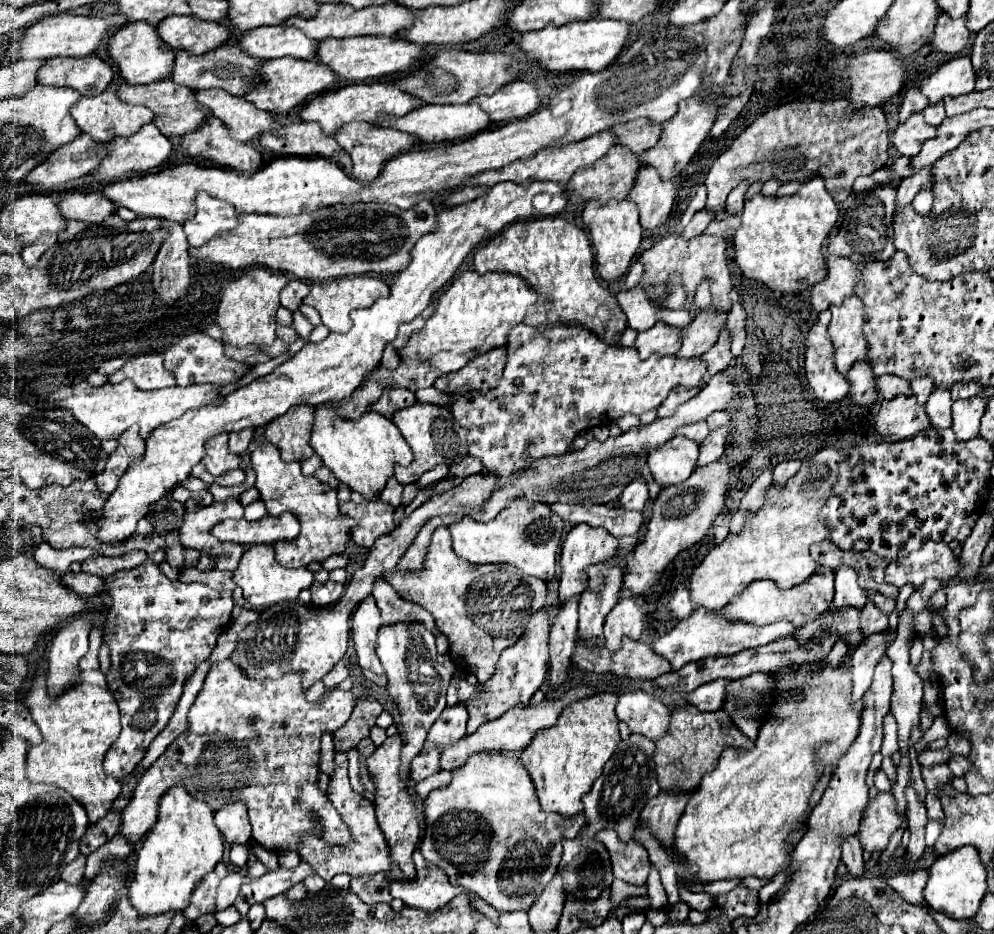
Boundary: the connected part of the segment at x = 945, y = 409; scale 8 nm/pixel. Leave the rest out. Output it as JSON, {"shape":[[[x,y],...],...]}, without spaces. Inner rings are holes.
{"shape":[[[936,388],[930,394],[930,398],[928,398],[928,402],[924,406],[926,406],[926,414],[930,418],[930,426],[932,428],[936,428],[936,430],[950,428],[950,424],[952,424],[952,416],[950,416],[950,406],[952,406],[950,390]]]}

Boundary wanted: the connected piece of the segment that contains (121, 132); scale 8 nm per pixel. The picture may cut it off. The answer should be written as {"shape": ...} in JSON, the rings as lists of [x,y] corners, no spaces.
{"shape":[[[104,90],[102,94],[92,96],[92,98],[80,98],[72,106],[72,118],[76,120],[78,128],[82,128],[82,132],[90,134],[96,142],[110,142],[118,136],[130,136],[132,132],[140,130],[144,124],[154,120],[154,114],[152,114],[152,110],[148,110],[144,106],[134,106],[128,102],[122,102],[114,90]]]}

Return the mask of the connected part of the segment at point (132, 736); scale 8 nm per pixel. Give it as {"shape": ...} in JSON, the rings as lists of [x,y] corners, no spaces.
{"shape":[[[150,558],[132,570],[114,572],[104,586],[112,598],[104,628],[112,660],[106,680],[122,712],[122,732],[106,752],[104,772],[124,780],[140,764],[150,742],[166,728],[188,672],[212,654],[218,636],[230,624],[234,602],[226,588],[214,590],[204,582],[166,578]]]}

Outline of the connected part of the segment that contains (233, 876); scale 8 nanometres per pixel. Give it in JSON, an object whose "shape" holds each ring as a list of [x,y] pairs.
{"shape":[[[230,870],[230,872],[222,878],[222,882],[220,882],[220,886],[218,886],[216,906],[214,906],[214,910],[212,910],[210,914],[222,912],[222,910],[226,910],[228,906],[232,906],[232,904],[234,904],[236,896],[238,896],[238,892],[240,892],[242,880],[244,880],[244,876],[242,876],[242,874],[238,874],[238,872],[234,872],[234,870]]]}

